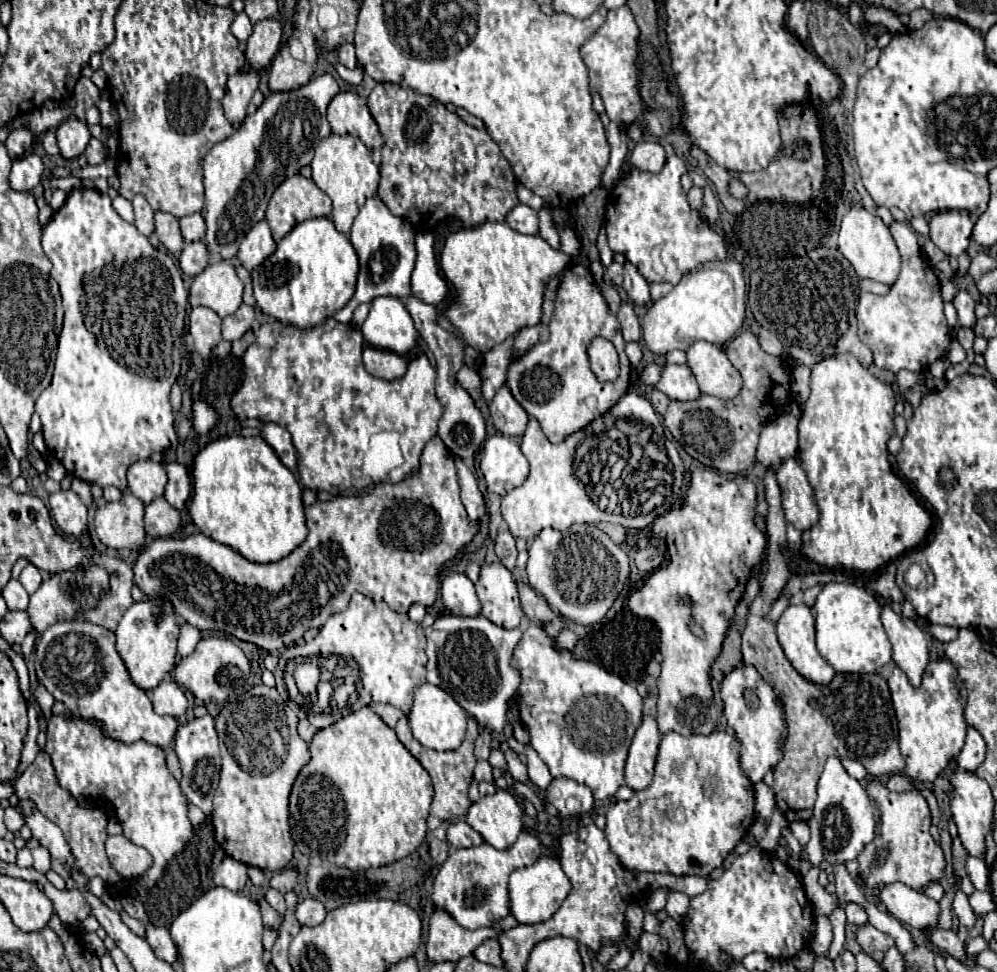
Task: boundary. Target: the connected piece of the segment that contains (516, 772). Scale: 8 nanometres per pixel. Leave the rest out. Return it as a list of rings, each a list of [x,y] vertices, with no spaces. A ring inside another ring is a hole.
[[[505,748],[505,758],[507,758],[509,772],[511,772],[513,780],[527,784],[527,782],[529,782],[529,776],[527,776],[527,766],[525,766],[525,764],[519,760],[517,752],[513,752],[511,748]]]

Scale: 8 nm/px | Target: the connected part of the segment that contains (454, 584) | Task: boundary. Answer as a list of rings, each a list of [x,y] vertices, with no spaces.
[[[459,572],[449,574],[441,584],[441,598],[449,614],[453,616],[479,616],[481,614],[481,602],[477,600],[477,594],[473,592],[473,582]]]

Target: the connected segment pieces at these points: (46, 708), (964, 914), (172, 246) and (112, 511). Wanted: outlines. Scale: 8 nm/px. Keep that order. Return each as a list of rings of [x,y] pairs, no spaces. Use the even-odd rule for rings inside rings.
[[[37,684],[37,686],[35,686],[35,698],[37,698],[39,706],[41,706],[41,714],[49,720],[49,718],[53,716],[51,708],[53,708],[53,704],[55,704],[55,698],[45,690],[43,684]]]
[[[961,888],[955,892],[953,910],[955,910],[955,914],[957,914],[957,918],[959,918],[959,922],[961,922],[963,926],[973,928],[973,924],[975,924],[975,914],[973,914],[973,910],[971,910],[971,906],[969,906],[967,894],[965,894]]]
[[[165,212],[155,214],[155,234],[173,256],[177,256],[185,246],[183,236],[179,232],[179,220],[171,214],[165,214]]]
[[[123,492],[119,502],[107,502],[95,512],[95,534],[113,550],[137,550],[145,542],[143,530],[143,502],[129,492]]]

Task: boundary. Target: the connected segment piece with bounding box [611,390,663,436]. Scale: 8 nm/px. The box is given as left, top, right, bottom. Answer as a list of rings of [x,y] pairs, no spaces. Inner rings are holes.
[[[629,390],[625,396],[621,396],[617,400],[617,404],[611,408],[611,422],[615,424],[617,418],[627,418],[627,420],[633,420],[633,422],[643,422],[647,426],[653,426],[655,432],[659,432],[657,436],[661,436],[663,428],[661,428],[661,422],[651,406],[651,402],[643,396],[643,394],[637,394],[633,390]]]

